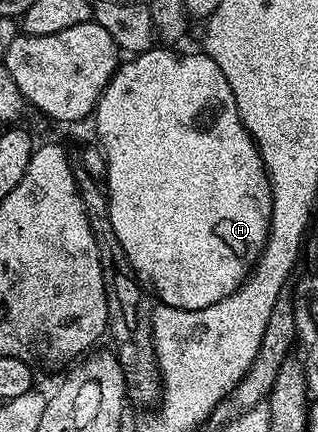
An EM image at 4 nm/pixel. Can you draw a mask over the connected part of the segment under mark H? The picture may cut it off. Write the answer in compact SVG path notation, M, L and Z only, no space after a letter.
M152 48L144 54L128 57L99 97L93 123L95 122L95 130L99 133L97 142L107 154L105 189L109 200L109 220L113 220L117 240L121 240L121 248L125 248L125 256L129 256L129 264L135 270L135 277L162 305L178 310L200 310L209 308L225 300L225 296L235 293L246 281L249 268L258 262L259 253L263 251L271 227L271 185L259 146L239 115L237 100L233 96L233 88L229 88L229 80L225 80L225 72L221 72L221 68L217 68L215 61L209 57L174 54L171 50L174 49Z

